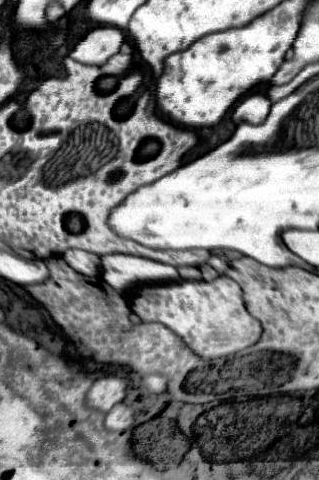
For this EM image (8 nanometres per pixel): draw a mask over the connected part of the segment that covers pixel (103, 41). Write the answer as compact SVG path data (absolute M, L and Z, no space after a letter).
M99 26L99 28L93 28L91 32L87 32L77 42L77 46L69 52L69 56L83 64L103 64L113 54L119 52L123 42L125 42L125 36L121 30Z

